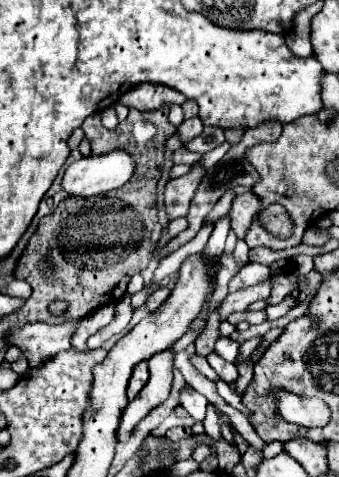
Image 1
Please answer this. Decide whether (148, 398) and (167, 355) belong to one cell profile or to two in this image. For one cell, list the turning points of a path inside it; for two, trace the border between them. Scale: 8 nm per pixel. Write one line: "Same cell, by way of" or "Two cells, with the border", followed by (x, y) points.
Same cell, by way of (159, 377)

